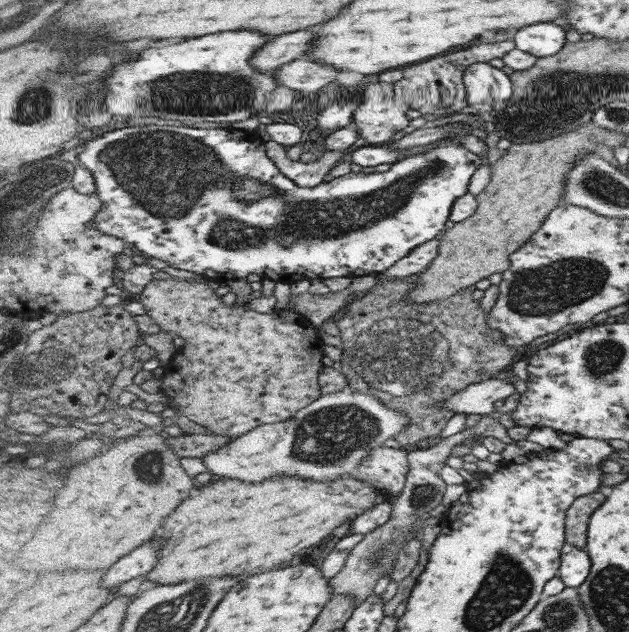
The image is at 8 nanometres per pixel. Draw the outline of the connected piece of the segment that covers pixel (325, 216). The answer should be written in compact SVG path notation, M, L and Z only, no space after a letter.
M131 125L122 129L114 129L94 137L82 144L83 150L78 155L78 162L88 168L94 179L98 197L104 201L92 228L111 239L125 240L136 246L142 255L158 258L169 263L173 268L188 270L202 275L204 278L217 282L245 279L248 274L257 274L260 278L268 278L274 282L291 283L296 280L313 278L336 278L336 276L368 276L383 273L394 263L408 256L416 247L435 240L446 231L446 222L450 220L454 204L468 193L468 184L476 170L482 166L479 154L464 148L455 136L445 136L435 148L407 156L392 165L388 172L373 172L371 174L348 173L331 182L322 183L315 188L296 185L267 155L265 141L254 132L232 129L224 126L186 127L185 125Z

